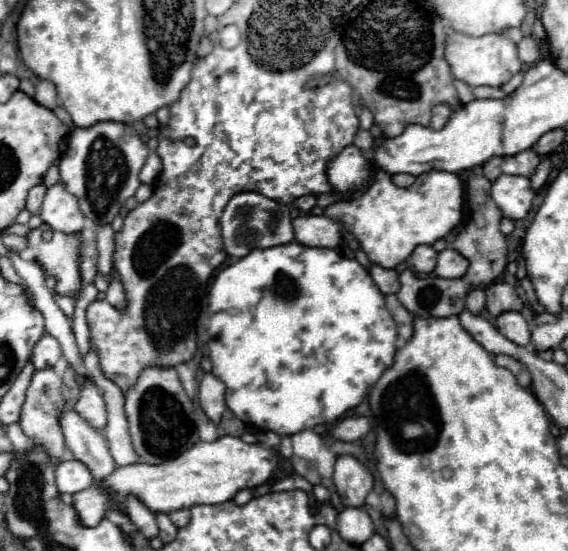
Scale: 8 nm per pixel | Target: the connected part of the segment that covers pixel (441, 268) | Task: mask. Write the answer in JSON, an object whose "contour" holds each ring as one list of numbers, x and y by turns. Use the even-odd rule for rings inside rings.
{"contour":[[444,249,438,253,438,265,436,265,436,275,444,279,456,279,462,277,468,269,470,261,460,255,456,249]]}

